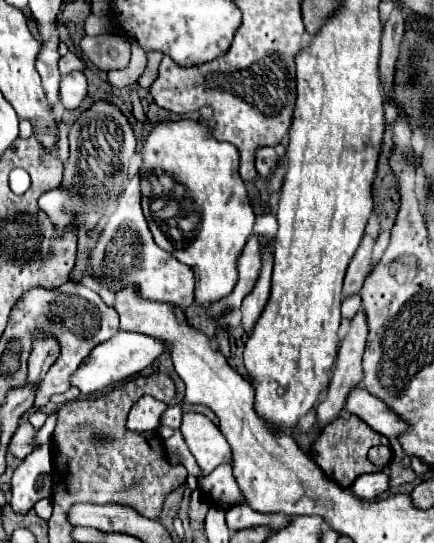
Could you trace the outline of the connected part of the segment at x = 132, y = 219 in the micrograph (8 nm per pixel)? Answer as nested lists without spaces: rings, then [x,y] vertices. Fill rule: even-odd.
[[[135,174],[127,184],[123,196],[119,198],[119,206],[115,214],[111,214],[109,222],[105,224],[93,248],[93,254],[89,258],[93,278],[99,284],[107,284],[111,292],[115,292],[125,284],[137,284],[139,294],[147,300],[175,302],[179,308],[187,308],[193,302],[193,284],[195,284],[193,272],[189,270],[189,266],[177,262],[169,252],[161,250],[155,244],[141,210],[139,184],[141,178],[139,174]]]

